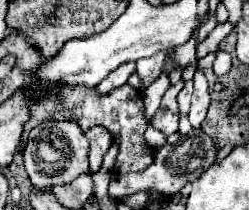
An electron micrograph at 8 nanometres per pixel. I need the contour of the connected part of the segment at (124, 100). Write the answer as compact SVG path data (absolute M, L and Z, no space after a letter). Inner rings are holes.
M123 85L121 89L115 89L113 93L107 93L107 95L97 95L91 87L75 87L75 89L61 87L61 89L53 89L51 93L43 93L39 97L39 101L31 107L31 119L25 125L25 135L23 135L19 149L25 147L27 133L31 127L35 127L43 121L63 121L63 119L77 121L83 131L87 131L95 125L105 127L119 141L119 155L115 161L117 173L143 171L153 161L153 149L143 139L143 133L149 127L149 121L145 115L145 105L143 105L143 95L141 95L141 91L133 89L131 85Z

